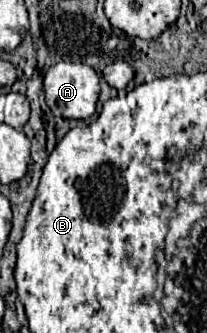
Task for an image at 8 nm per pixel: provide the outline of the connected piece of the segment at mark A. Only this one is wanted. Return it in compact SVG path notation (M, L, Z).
M57 63L44 76L45 101L53 115L67 119L89 119L95 113L95 103L99 95L99 75L85 63Z

